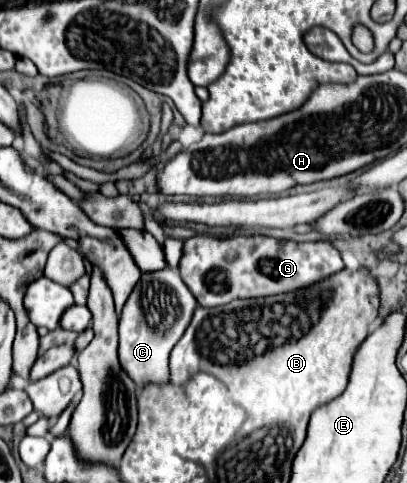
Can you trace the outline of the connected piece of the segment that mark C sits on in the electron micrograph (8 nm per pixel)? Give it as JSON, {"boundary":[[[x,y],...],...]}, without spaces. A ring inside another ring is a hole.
{"boundary":[[[160,269],[144,273],[124,303],[120,315],[120,345],[118,359],[124,373],[136,383],[136,387],[164,385],[170,381],[168,355],[180,341],[196,309],[196,299],[180,277],[178,269]]]}

